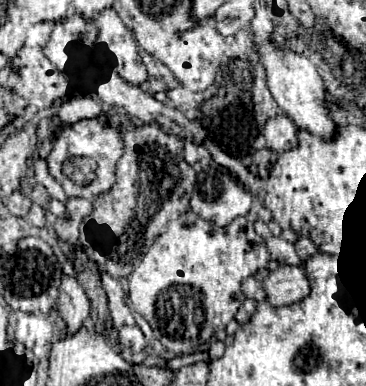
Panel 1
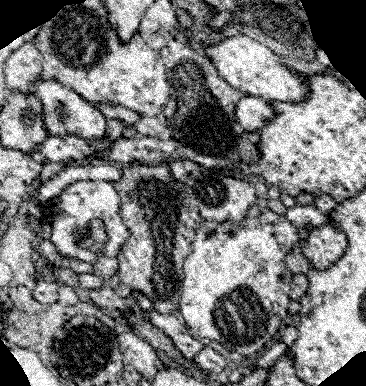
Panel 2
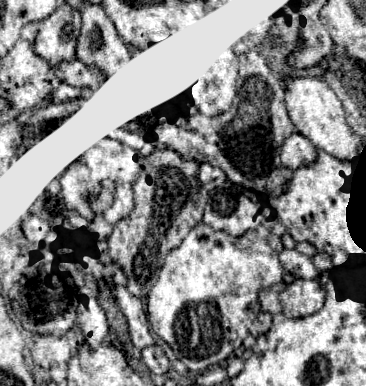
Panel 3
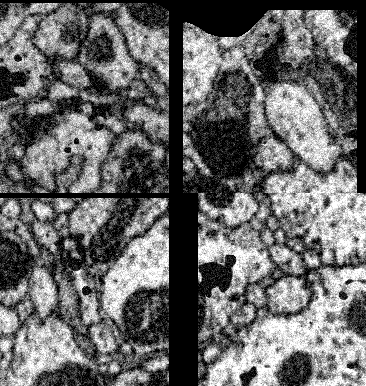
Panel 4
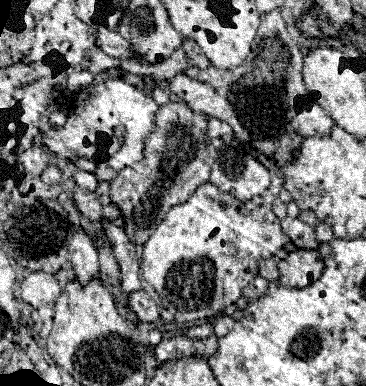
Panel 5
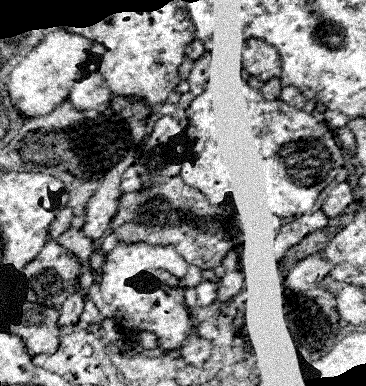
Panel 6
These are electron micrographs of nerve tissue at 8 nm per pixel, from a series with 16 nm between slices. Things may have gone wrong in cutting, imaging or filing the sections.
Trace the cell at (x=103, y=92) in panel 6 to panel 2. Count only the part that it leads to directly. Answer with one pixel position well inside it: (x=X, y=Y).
(x=253, y=113)

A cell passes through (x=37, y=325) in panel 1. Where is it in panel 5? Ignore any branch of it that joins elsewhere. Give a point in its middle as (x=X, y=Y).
(x=40, y=289)

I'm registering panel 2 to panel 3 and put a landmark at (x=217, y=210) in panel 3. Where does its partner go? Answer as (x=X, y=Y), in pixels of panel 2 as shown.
(x=210, y=202)

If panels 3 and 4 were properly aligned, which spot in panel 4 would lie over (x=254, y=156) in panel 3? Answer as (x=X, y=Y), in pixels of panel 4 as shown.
(x=226, y=152)

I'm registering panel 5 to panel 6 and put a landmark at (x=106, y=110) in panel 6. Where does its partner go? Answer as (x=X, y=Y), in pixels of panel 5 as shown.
(x=292, y=126)

